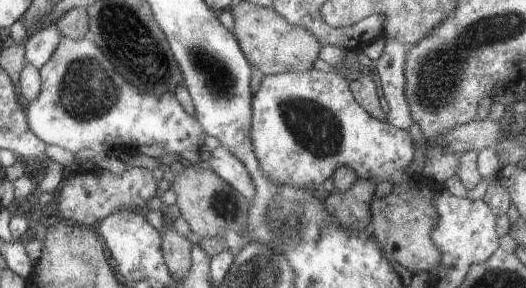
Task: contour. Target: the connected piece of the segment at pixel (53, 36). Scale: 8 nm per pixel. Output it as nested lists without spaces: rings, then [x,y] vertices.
[[[54,23],[32,33],[23,43],[27,63],[38,69],[42,67],[53,56],[61,37],[61,30]]]

